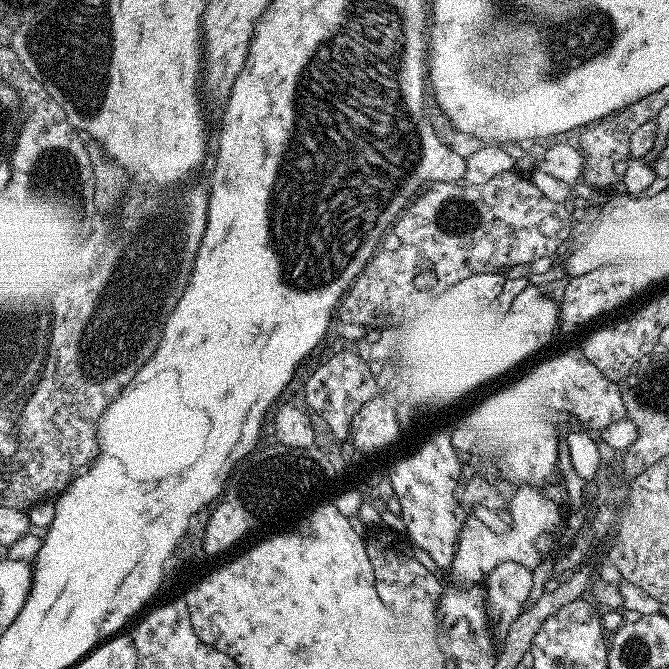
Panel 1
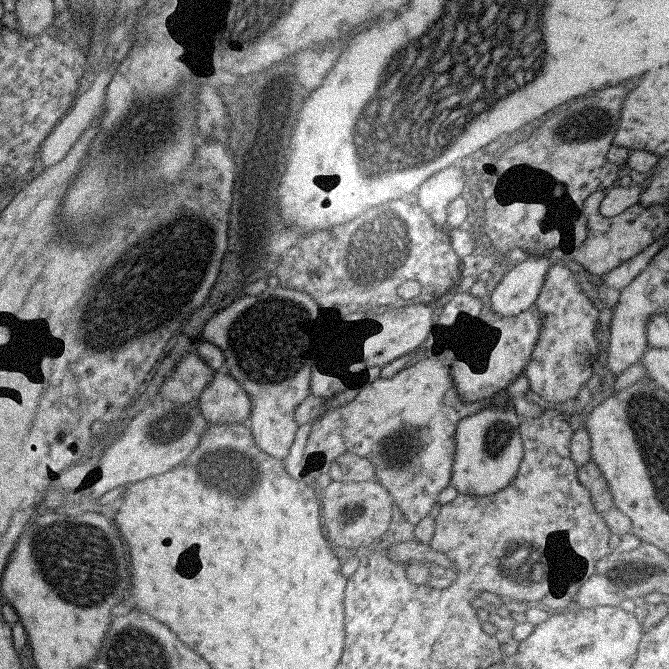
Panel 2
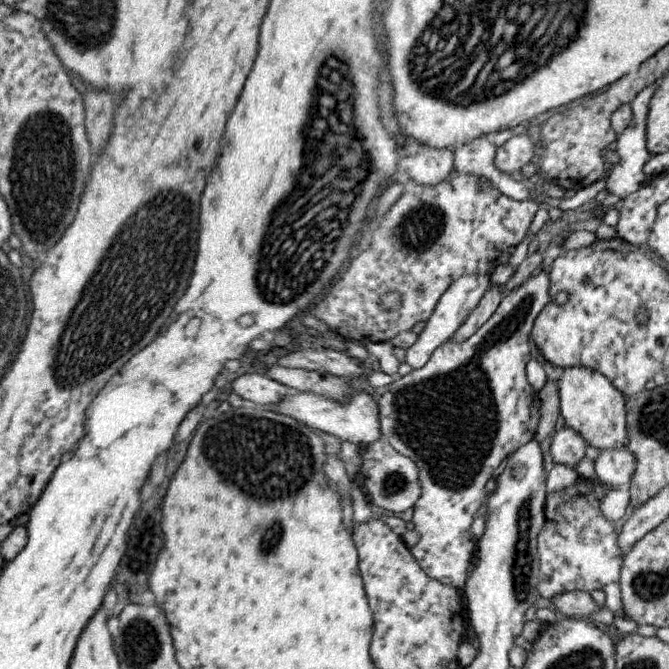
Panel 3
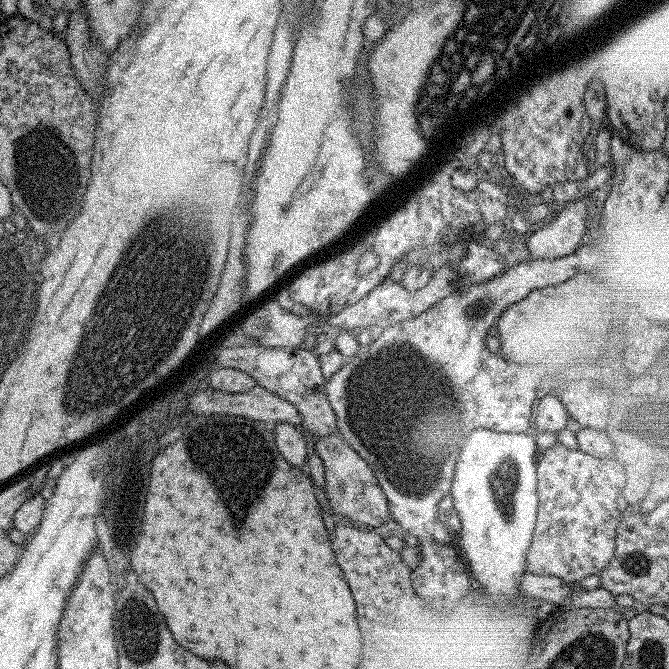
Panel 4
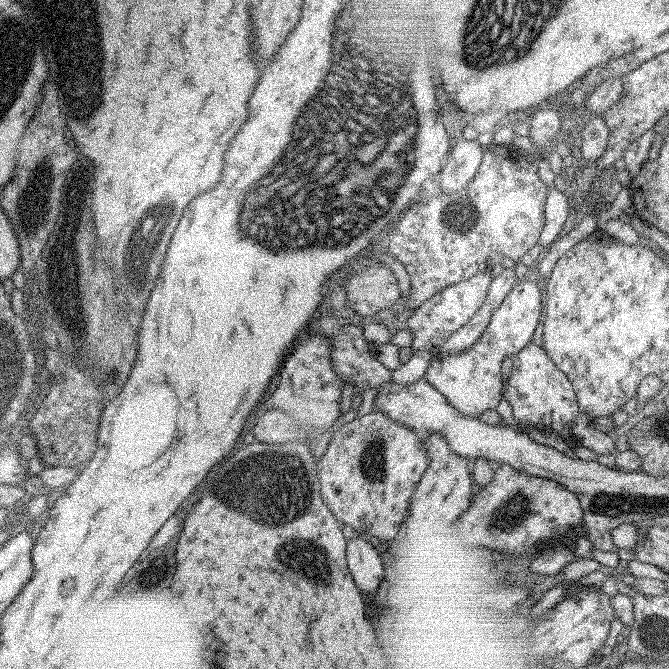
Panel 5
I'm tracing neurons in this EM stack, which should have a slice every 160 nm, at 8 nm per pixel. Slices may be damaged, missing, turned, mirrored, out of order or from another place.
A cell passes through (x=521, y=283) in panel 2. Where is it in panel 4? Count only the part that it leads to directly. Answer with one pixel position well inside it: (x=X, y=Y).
(x=561, y=238)

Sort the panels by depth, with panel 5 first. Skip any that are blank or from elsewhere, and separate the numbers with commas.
5, 1, 3, 4, 2

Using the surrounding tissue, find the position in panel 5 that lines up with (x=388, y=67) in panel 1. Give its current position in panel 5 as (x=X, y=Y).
(x=379, y=79)

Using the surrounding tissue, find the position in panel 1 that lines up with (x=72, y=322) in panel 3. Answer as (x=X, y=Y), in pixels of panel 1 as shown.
(x=87, y=322)

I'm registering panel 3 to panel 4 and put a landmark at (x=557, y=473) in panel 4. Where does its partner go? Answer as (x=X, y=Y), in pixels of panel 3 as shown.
(x=566, y=484)

